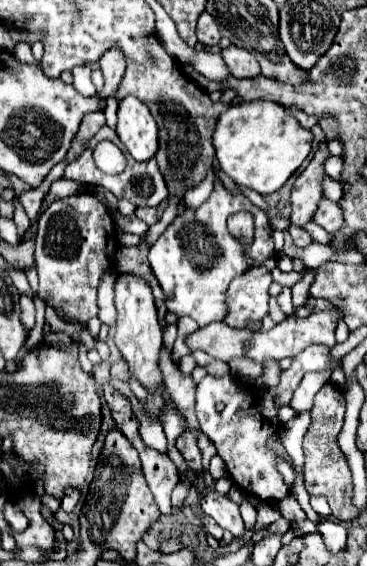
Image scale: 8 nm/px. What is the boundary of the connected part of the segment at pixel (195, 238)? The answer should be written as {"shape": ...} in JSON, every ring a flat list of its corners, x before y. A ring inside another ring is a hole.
{"shape":[[216,180,210,198,196,212,186,210,182,216,176,216,174,222,164,230,164,234,150,248,148,262,166,296,166,308,176,316,190,316,200,326,206,326,226,316,224,292,234,276,248,270,252,264,262,264,268,270,276,266,272,226,264,210,254,206,246,196,230,194,224,184],[240,210,252,212,256,220,254,242,248,246,248,250,238,246,238,242,226,230,228,216]]}

